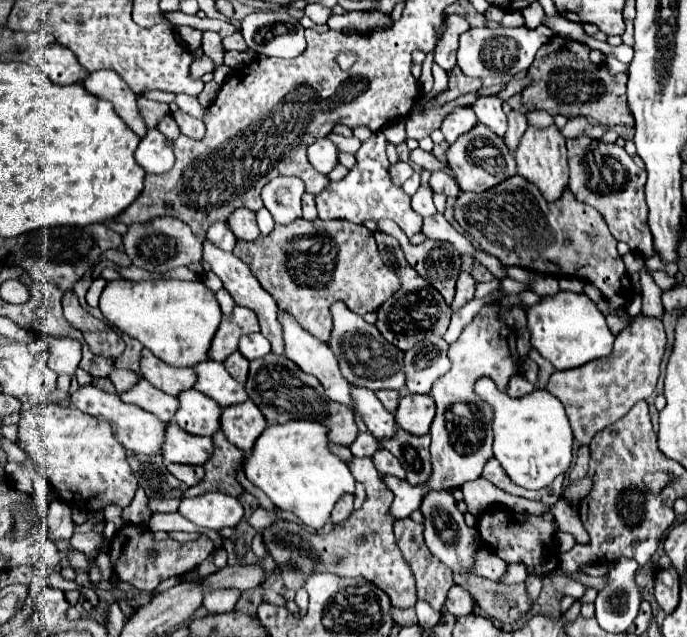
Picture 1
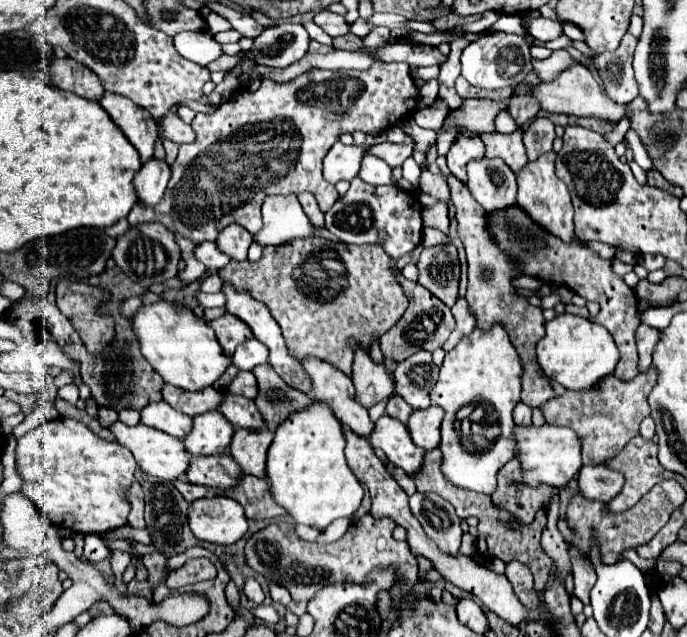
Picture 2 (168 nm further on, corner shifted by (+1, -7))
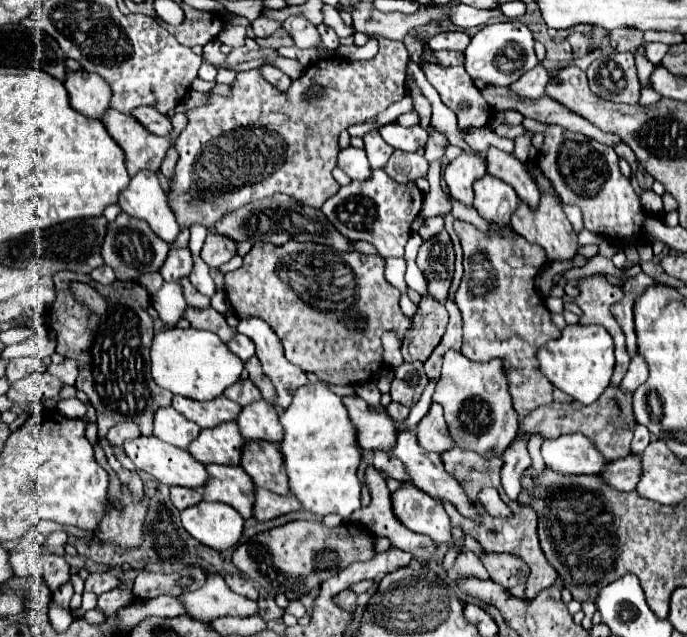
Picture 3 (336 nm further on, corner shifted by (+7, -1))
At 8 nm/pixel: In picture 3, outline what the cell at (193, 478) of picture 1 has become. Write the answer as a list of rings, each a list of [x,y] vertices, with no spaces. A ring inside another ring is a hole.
[[[172,486],[170,488],[170,494],[172,494],[172,502],[174,502],[174,506],[178,506],[178,510],[196,506],[202,500],[202,494],[198,490],[180,488],[180,486]]]

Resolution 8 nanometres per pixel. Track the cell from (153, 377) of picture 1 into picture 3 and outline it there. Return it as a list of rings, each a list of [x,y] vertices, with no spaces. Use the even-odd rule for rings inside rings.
[[[174,396],[172,406],[186,416],[188,420],[196,422],[202,430],[214,428],[222,422],[236,422],[238,414],[242,412],[242,406],[236,402],[230,402],[228,398],[216,398],[214,402],[194,402],[190,398],[178,398]]]

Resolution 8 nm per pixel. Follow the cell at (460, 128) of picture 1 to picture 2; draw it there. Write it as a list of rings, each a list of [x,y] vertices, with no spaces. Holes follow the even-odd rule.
[[[460,134],[452,142],[452,146],[446,154],[450,172],[462,182],[466,182],[466,164],[468,164],[468,160],[478,160],[482,156],[484,156],[484,142],[480,140],[478,134],[474,134],[474,136]]]

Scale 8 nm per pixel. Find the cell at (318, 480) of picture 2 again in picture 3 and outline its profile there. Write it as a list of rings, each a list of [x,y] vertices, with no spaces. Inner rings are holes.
[[[308,382],[296,390],[288,410],[280,412],[280,424],[284,428],[280,450],[284,454],[292,494],[300,498],[308,512],[320,516],[340,514],[348,520],[350,514],[360,508],[362,484],[358,480],[358,466],[362,452],[342,398],[336,396],[326,382]]]

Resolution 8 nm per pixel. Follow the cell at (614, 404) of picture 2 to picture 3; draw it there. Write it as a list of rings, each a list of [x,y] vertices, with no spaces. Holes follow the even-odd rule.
[[[610,386],[606,390],[606,394],[602,394],[602,398],[598,398],[598,402],[594,402],[590,406],[582,406],[580,402],[572,402],[572,404],[552,402],[550,406],[540,406],[538,410],[534,410],[526,418],[522,418],[518,436],[532,438],[534,434],[538,434],[542,440],[550,440],[550,438],[558,438],[562,434],[580,432],[580,434],[588,436],[594,442],[594,446],[598,446],[598,450],[602,454],[606,454],[606,458],[618,460],[618,458],[624,458],[630,454],[632,430],[636,426],[634,412],[630,410],[630,402],[632,402],[632,396],[630,394],[624,396],[622,390],[618,390],[616,386]]]

